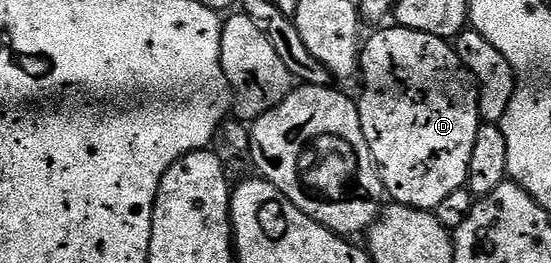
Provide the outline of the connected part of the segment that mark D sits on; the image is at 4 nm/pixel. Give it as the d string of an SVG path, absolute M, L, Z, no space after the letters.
M380 27L375 30L376 33L372 38L365 40L363 42L361 51L360 51L360 68L359 72L364 73L364 94L361 97L358 97L358 104L360 106L360 118L362 119L362 135L366 135L366 143L370 143L370 151L372 152L372 157L376 161L376 166L380 168L380 178L384 181L384 192L395 204L398 205L409 205L415 209L426 209L429 211L434 211L438 207L438 203L442 203L442 199L446 199L446 195L451 195L453 191L458 191L459 189L465 188L468 184L468 172L470 171L470 155L474 155L474 139L478 135L478 131L481 127L480 119L480 95L476 87L475 81L472 80L469 72L465 69L464 65L460 61L460 57L456 54L455 48L445 38L435 37L430 35L426 31L414 31L413 29L401 29L399 27L391 27L392 29L384 29L388 27Z

